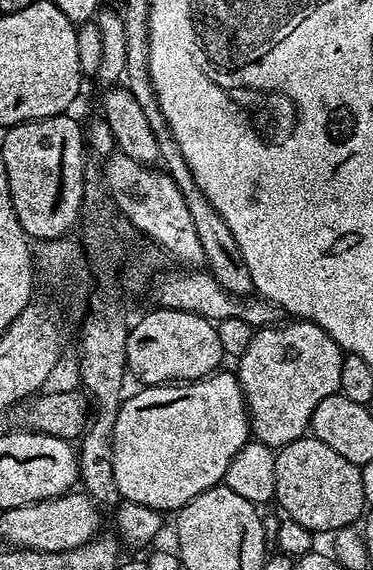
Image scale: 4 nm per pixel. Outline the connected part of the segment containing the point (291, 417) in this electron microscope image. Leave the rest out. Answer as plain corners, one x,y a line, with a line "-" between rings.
286,320
256,331
235,373
249,409
249,429
256,441
274,448
291,444
310,433
309,421
319,400
338,393
345,354
314,322

